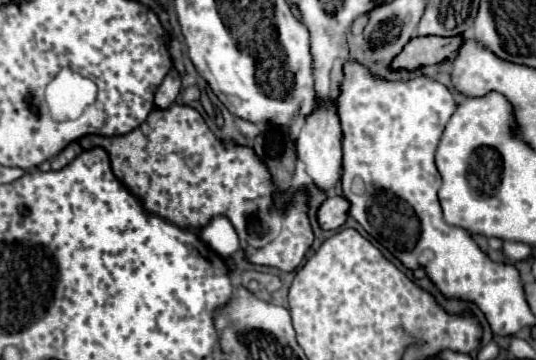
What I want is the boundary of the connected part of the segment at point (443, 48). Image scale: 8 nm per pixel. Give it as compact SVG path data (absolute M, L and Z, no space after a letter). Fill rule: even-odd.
M418 36L412 38L404 50L394 58L392 68L404 68L404 70L416 70L426 64L438 64L448 58L456 58L458 50L462 46L462 36L442 38L442 36Z

